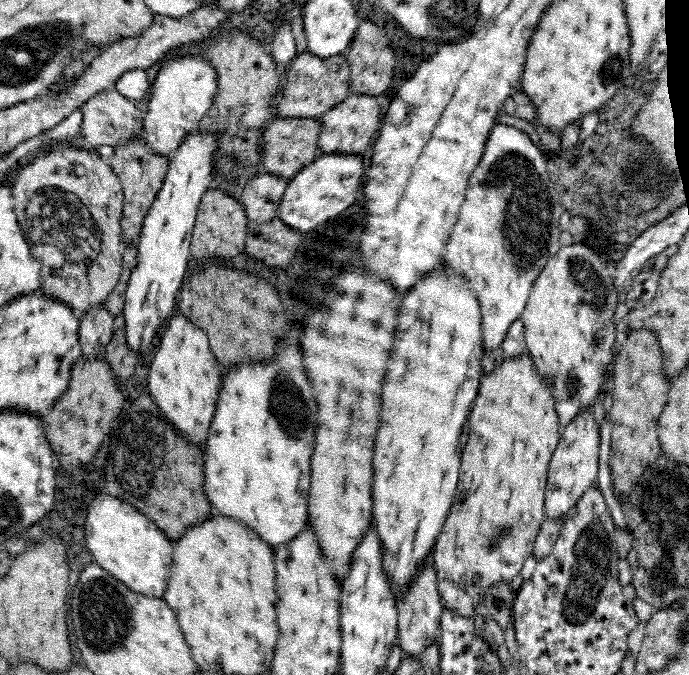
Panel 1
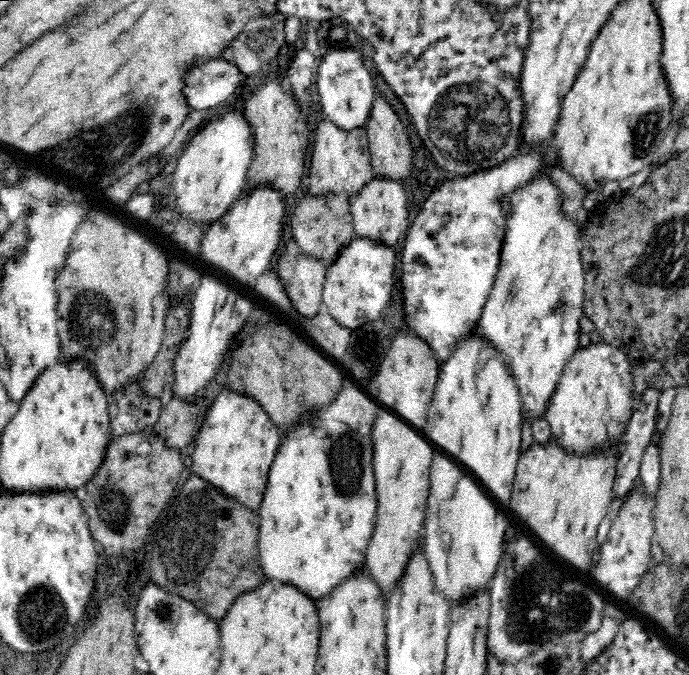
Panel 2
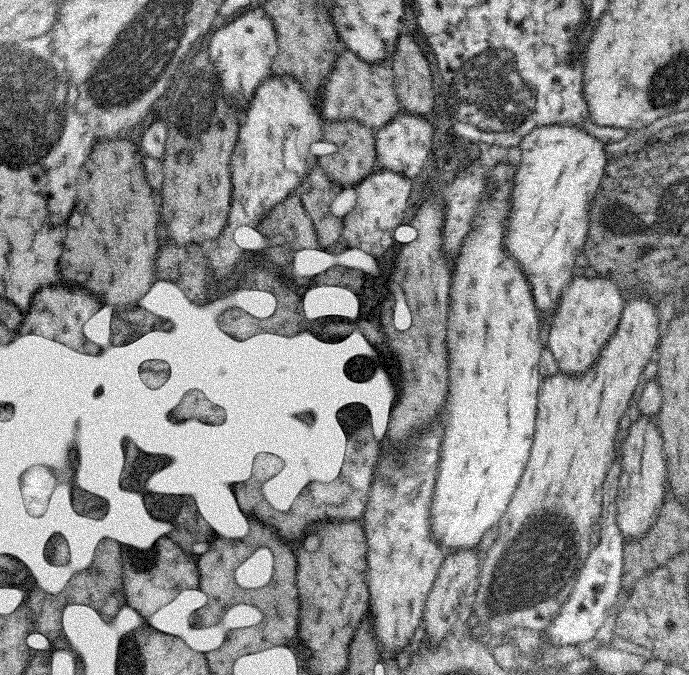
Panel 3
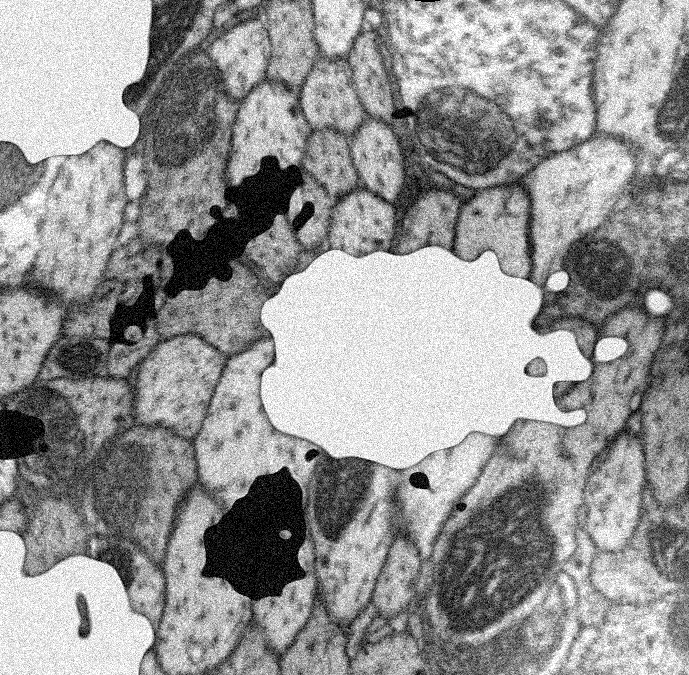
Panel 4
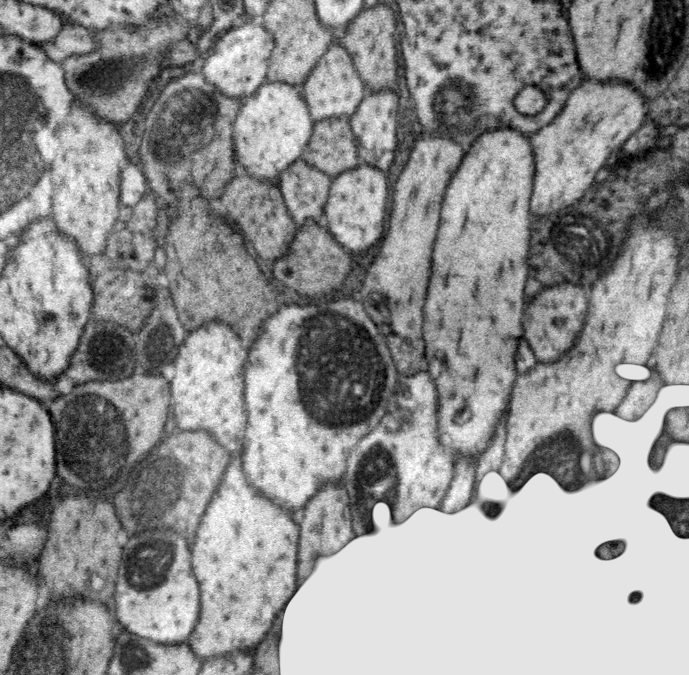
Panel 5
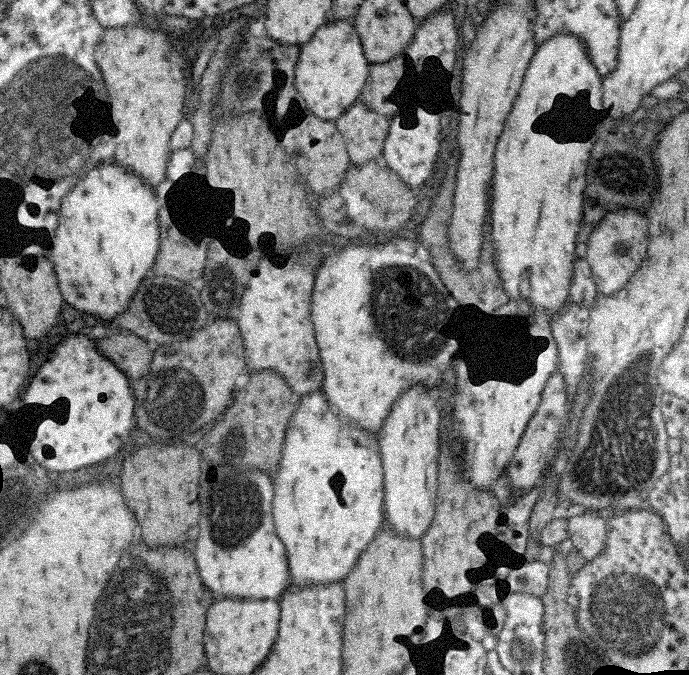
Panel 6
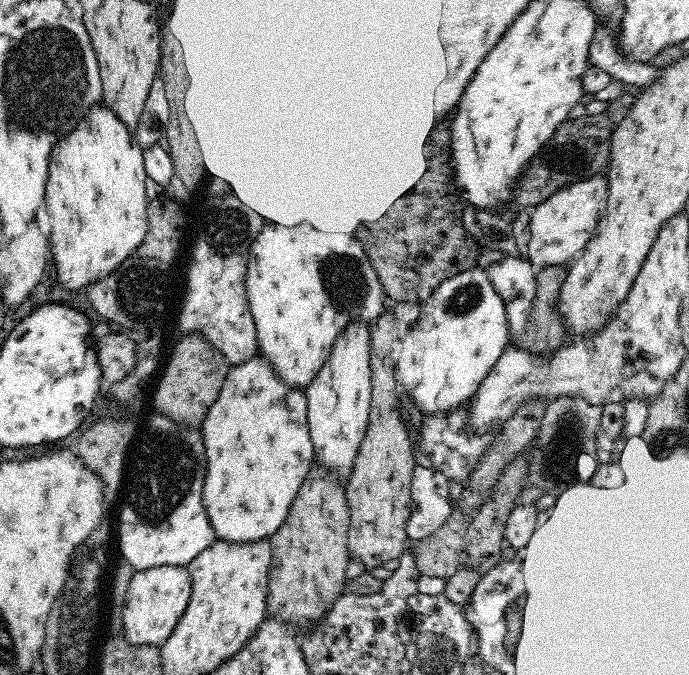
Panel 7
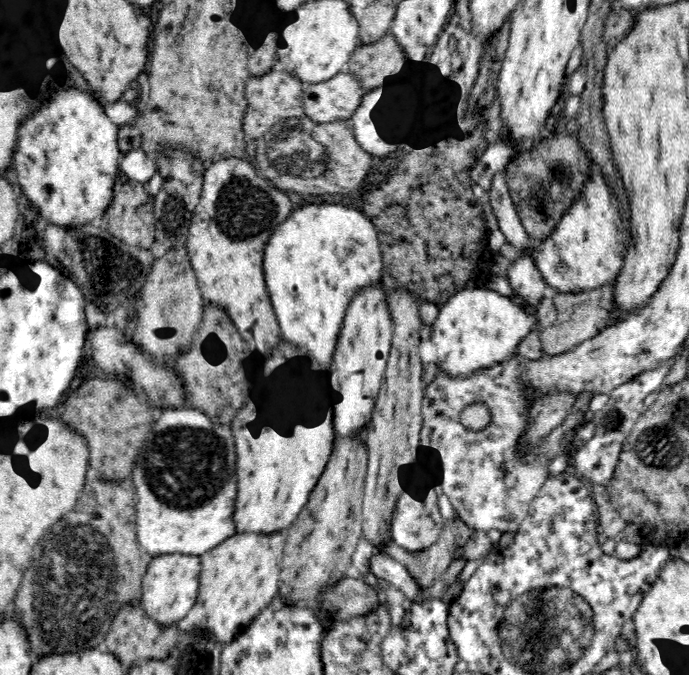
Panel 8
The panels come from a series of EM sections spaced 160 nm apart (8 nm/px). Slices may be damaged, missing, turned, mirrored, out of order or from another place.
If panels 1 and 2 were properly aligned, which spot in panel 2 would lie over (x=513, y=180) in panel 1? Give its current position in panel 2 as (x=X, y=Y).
(x=542, y=286)

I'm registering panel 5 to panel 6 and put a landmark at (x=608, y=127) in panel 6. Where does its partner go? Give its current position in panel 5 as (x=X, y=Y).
(x=549, y=182)

